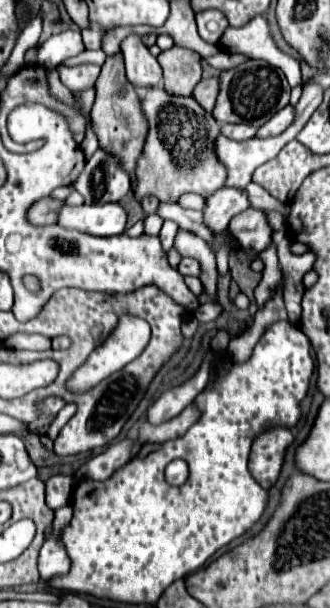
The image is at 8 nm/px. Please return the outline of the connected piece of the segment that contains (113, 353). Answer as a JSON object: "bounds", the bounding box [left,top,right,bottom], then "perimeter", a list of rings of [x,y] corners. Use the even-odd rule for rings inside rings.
{"bounds":[69,315,151,393],"perimeter":[[[130,315],[121,316],[117,329],[113,329],[113,333],[105,337],[105,341],[91,353],[85,365],[77,367],[77,373],[73,373],[73,377],[69,379],[69,389],[73,389],[75,393],[93,389],[93,385],[101,383],[105,377],[115,373],[117,369],[123,369],[127,363],[138,357],[148,344],[150,336],[151,328],[145,320]]]}

